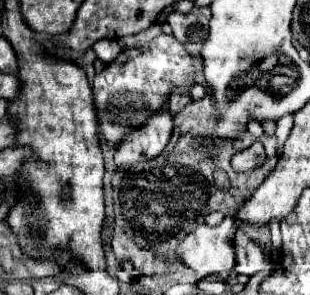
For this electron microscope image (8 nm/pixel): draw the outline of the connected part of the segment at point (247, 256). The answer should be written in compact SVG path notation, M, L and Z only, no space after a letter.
M241 229L237 231L235 235L235 255L237 255L237 261L235 261L235 273L237 275L245 275L245 277L253 277L255 273L261 273L270 269L275 269L275 263L267 256L261 247L249 239Z

